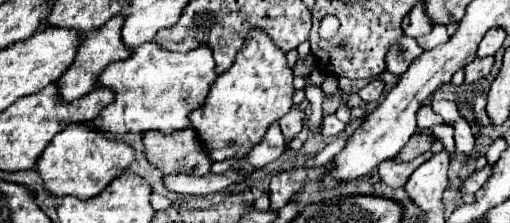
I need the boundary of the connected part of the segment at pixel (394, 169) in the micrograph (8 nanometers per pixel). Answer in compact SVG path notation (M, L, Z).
M427 151L425 155L419 155L415 161L409 161L409 163L381 163L379 167L379 175L383 179L383 183L391 185L391 187L403 187L409 179L409 175L419 167L423 165L427 159L431 157L431 151Z

